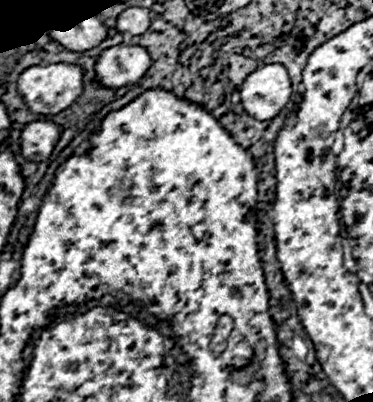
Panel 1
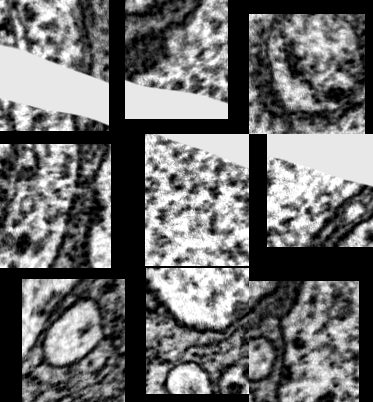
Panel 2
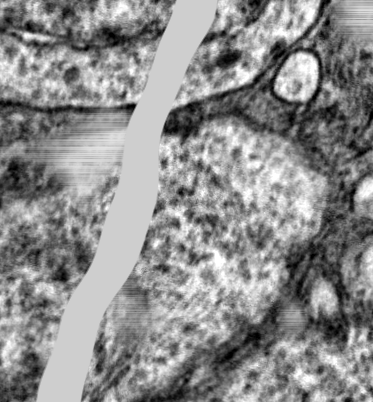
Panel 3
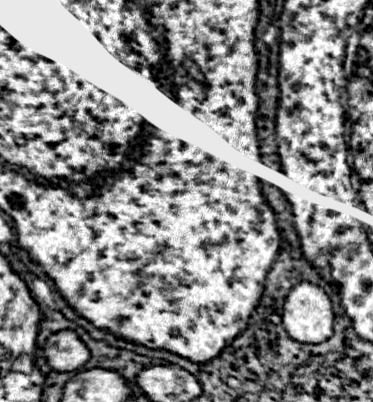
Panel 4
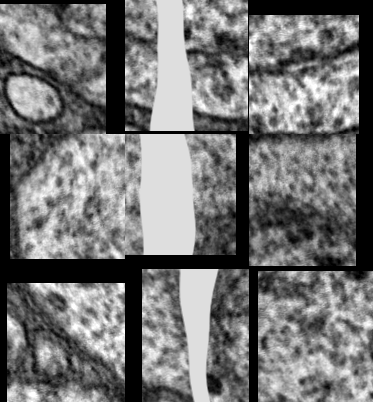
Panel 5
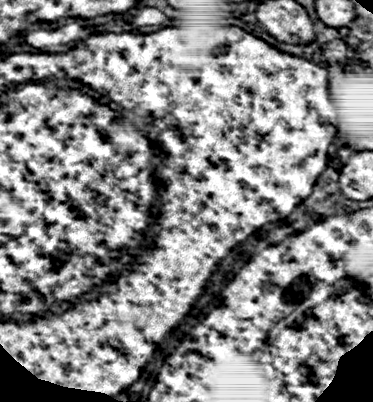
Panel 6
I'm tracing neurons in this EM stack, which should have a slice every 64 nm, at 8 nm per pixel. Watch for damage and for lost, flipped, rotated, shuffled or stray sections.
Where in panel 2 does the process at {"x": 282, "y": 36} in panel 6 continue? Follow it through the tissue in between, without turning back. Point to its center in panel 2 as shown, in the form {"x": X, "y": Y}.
{"x": 189, "y": 383}

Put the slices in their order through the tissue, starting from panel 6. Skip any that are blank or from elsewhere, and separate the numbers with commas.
6, 5, 4, 1, 3, 2

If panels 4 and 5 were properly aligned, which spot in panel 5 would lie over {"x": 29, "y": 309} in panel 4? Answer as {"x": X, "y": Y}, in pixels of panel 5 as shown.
{"x": 91, "y": 385}

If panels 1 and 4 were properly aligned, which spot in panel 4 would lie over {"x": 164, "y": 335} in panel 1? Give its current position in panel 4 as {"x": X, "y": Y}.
{"x": 130, "y": 117}

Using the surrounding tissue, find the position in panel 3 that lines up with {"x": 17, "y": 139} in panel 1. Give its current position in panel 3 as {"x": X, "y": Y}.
{"x": 330, "y": 327}

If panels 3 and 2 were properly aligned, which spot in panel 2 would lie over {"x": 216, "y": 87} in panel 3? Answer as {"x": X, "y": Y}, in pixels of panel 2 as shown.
{"x": 51, "y": 236}

